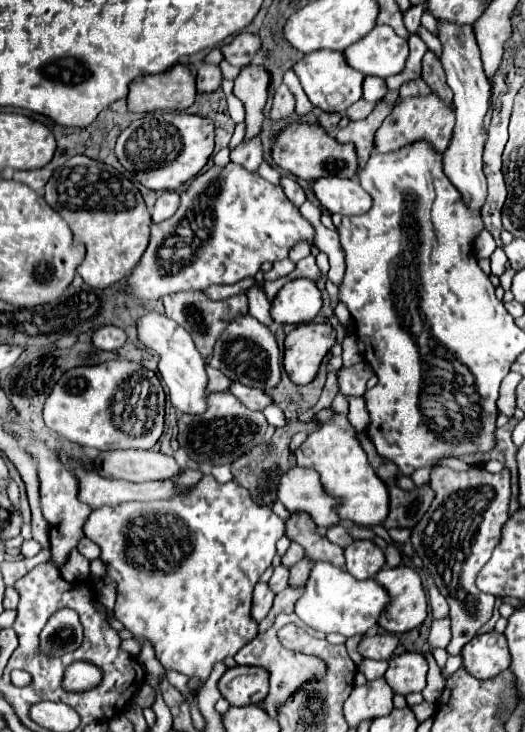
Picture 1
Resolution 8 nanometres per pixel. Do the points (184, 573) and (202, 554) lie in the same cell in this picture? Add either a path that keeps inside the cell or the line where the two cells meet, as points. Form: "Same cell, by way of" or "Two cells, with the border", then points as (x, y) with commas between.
Same cell, by way of (195, 566)

